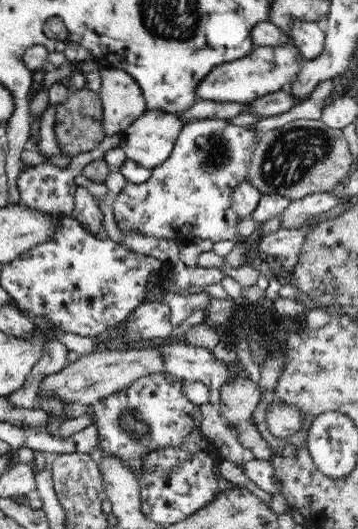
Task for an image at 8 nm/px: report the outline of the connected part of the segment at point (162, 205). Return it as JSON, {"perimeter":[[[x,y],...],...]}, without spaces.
{"perimeter":[[[198,119],[185,123],[169,157],[151,170],[150,178],[143,183],[128,183],[116,195],[113,215],[122,233],[136,231],[147,237],[193,243],[195,239],[217,241],[239,240],[239,216],[233,210],[231,193],[234,187],[247,181],[248,164],[256,149],[259,134],[252,127],[239,127],[223,119]]]}

